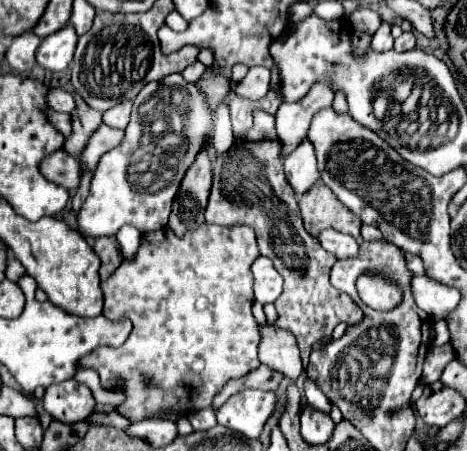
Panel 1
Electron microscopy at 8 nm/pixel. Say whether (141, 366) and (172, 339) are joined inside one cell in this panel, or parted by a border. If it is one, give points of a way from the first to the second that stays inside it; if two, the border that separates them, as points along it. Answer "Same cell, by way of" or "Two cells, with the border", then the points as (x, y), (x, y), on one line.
Same cell, by way of (154, 349)

